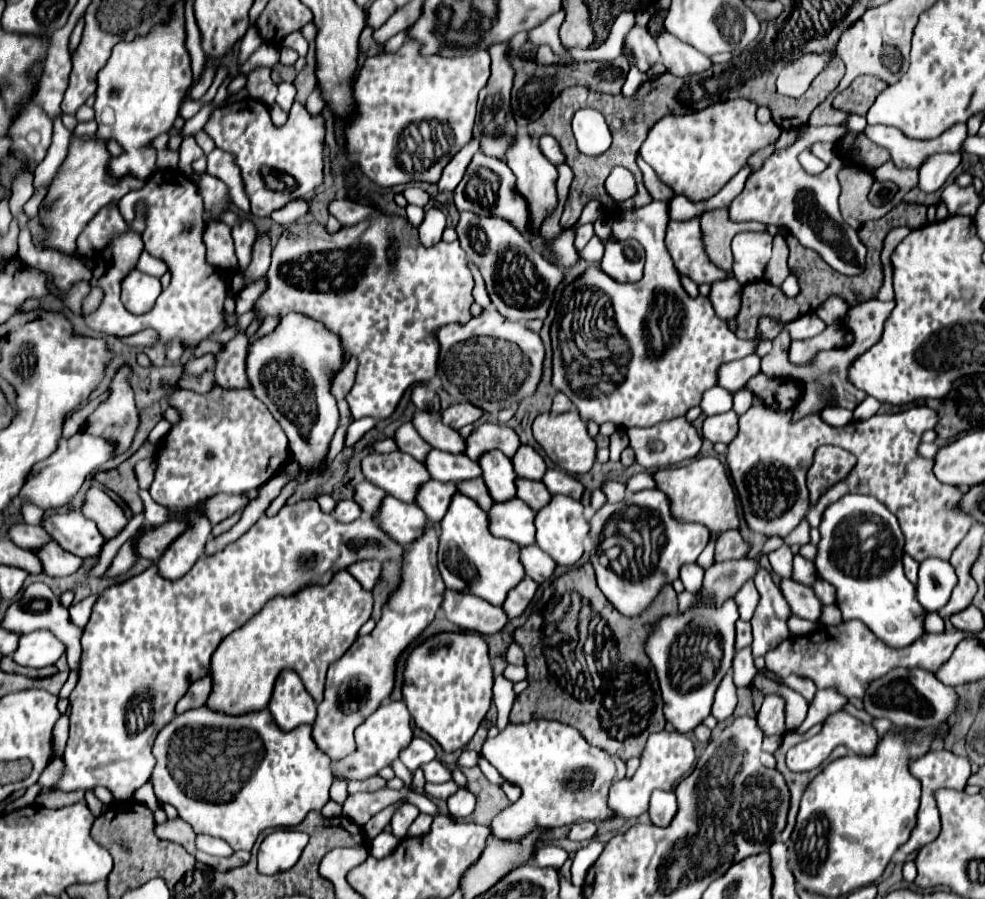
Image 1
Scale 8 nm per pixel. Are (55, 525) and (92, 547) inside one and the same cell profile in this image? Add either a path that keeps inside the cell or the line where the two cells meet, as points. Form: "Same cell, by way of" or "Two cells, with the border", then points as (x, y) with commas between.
Same cell, by way of (76, 527)

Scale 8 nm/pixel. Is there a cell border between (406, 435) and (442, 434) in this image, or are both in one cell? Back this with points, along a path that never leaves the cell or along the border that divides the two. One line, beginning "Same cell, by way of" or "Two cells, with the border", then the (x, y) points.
Two cells, with the border (411, 422), (414, 424), (414, 427), (418, 430), (418, 433), (433, 448)

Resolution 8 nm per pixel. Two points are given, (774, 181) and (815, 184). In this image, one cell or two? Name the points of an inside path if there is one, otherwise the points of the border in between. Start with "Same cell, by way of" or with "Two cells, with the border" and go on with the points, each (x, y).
Same cell, by way of (795, 178)

